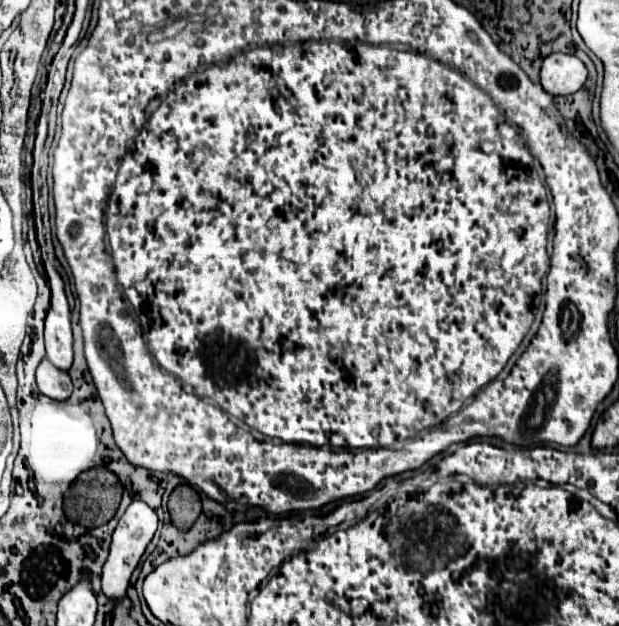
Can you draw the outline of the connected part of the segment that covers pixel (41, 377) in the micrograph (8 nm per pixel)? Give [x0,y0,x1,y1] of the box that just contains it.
[36,357,72,401]

